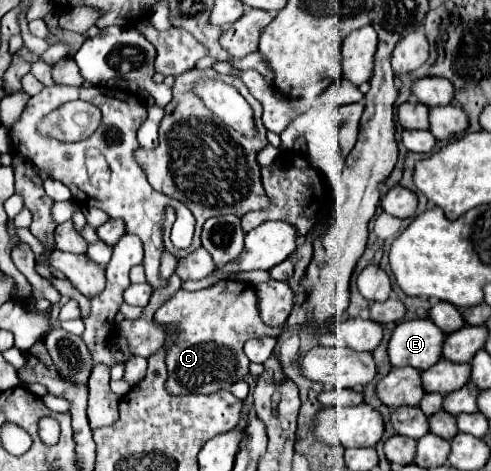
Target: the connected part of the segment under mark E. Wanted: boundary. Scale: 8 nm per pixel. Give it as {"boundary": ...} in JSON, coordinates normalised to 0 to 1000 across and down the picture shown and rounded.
{"boundary":[[[835,677],[807,690],[794,728],[790,758],[802,779],[835,775],[851,788],[880,779],[900,754],[904,707],[876,677]]]}

